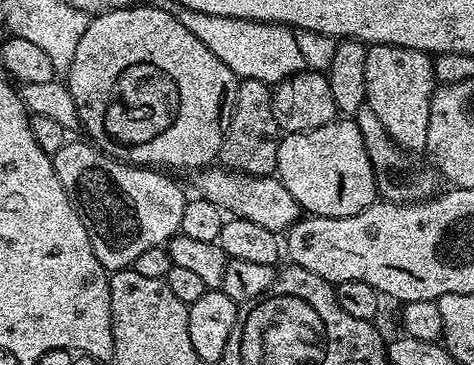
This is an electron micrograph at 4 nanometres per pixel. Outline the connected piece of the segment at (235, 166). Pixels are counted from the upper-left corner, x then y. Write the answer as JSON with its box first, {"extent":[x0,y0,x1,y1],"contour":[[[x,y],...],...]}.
{"extent":[218,79,282,177],"contour":[[[245,79],[239,82],[234,94],[234,112],[227,118],[224,146],[220,148],[218,158],[223,168],[238,173],[249,173],[251,177],[275,174],[282,130],[275,118],[272,99],[273,90],[268,83]]]}

